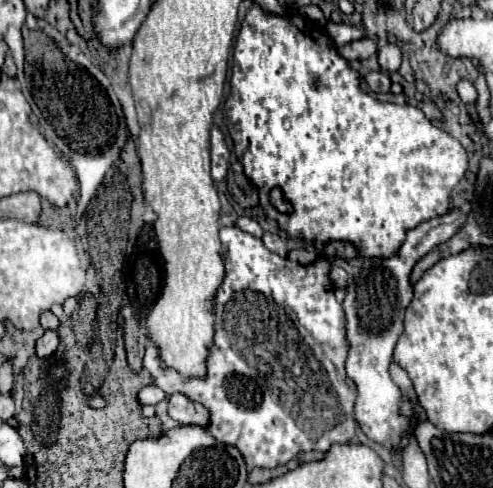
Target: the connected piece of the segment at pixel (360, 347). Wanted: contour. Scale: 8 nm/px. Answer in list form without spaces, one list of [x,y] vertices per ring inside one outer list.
[[[451,209],[449,213],[437,217],[437,219],[429,219],[421,225],[417,225],[415,229],[407,231],[407,239],[401,245],[401,249],[391,257],[385,259],[381,265],[371,267],[369,271],[363,271],[357,279],[353,279],[347,285],[347,297],[343,301],[343,309],[345,309],[345,319],[347,319],[347,339],[349,339],[349,357],[347,357],[347,375],[355,381],[357,385],[357,403],[355,403],[355,419],[361,425],[361,429],[365,431],[365,435],[377,443],[381,443],[387,449],[399,449],[399,441],[403,437],[403,433],[409,427],[409,419],[403,417],[399,413],[401,407],[401,389],[393,383],[391,375],[389,375],[389,363],[393,359],[393,349],[395,343],[399,339],[399,335],[403,333],[403,315],[413,299],[413,287],[409,285],[409,273],[413,269],[413,265],[425,255],[429,253],[433,247],[437,247],[439,243],[445,243],[447,239],[451,239],[451,235],[455,235],[455,231],[465,223],[467,215],[461,209]]]

